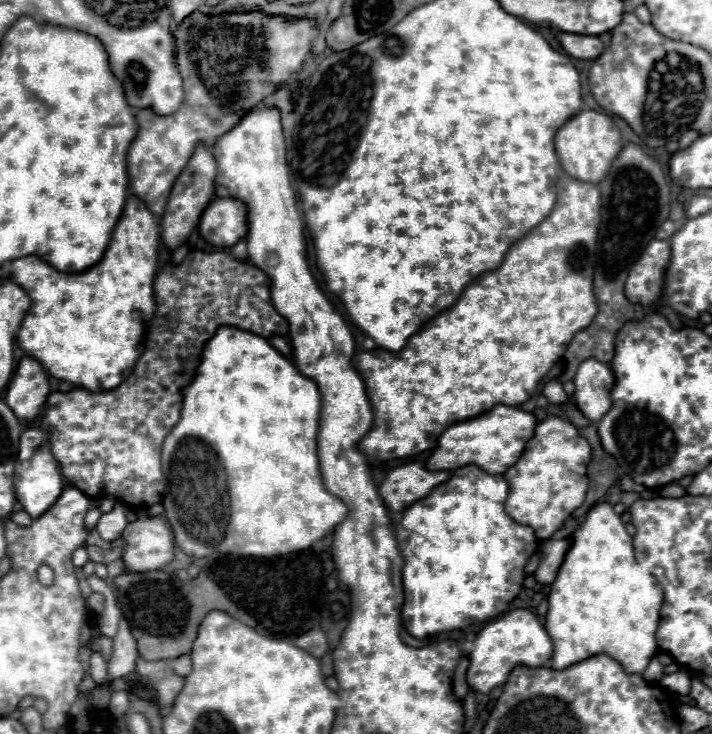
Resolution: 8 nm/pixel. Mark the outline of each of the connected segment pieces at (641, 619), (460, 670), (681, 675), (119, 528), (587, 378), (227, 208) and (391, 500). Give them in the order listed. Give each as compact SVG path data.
M598 503L590 509L588 517L576 527L570 535L572 547L566 553L566 559L552 583L548 595L548 613L546 613L546 629L554 643L554 655L550 659L552 669L566 669L566 665L574 665L584 661L586 657L594 657L598 653L606 653L614 657L626 673L642 675L656 655L656 627L658 627L658 611L662 605L662 587L658 585L656 577L648 571L636 567L632 537L626 533L622 519L614 513L612 505Z
M462 657L458 667L456 667L456 673L454 673L454 693L464 699L464 695L468 693L468 683L466 683L466 669L468 669L468 663L470 659L468 657Z
M680 669L676 673L670 673L670 675L664 675L662 687L670 689L678 695L688 695L690 693L690 675L684 669Z
M116 503L116 507L110 513L104 513L100 517L96 531L100 533L100 537L104 541L116 541L116 539L122 537L126 525L128 525L128 521L126 521L126 507L122 503Z
M586 359L574 377L576 393L574 403L582 411L582 415L594 423L598 423L610 409L612 399L608 387L616 381L610 365L600 363L596 359Z
M234 197L216 199L200 221L200 235L218 247L232 247L248 235L248 209Z
M412 461L386 473L380 485L380 495L388 511L402 513L414 501L426 497L426 493L442 485L446 477L450 477L450 471L430 471L424 463Z

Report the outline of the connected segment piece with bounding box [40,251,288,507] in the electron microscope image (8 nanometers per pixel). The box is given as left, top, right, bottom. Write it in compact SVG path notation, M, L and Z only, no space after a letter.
M218 251L216 255L188 255L180 265L168 263L156 275L154 285L164 285L164 297L156 297L158 307L150 321L146 351L138 359L132 375L120 387L104 393L90 393L86 389L50 393L40 423L44 431L52 431L48 433L50 449L52 455L56 455L56 461L60 463L62 475L68 483L76 485L88 497L112 495L116 501L122 501L128 507L150 507L162 501L166 479L160 469L160 447L180 419L182 389L186 389L196 377L202 349L210 337L214 337L214 333L224 325L256 333L264 339L288 333L288 321L272 305L270 279L266 273L250 263L232 259L232 255L224 251Z

